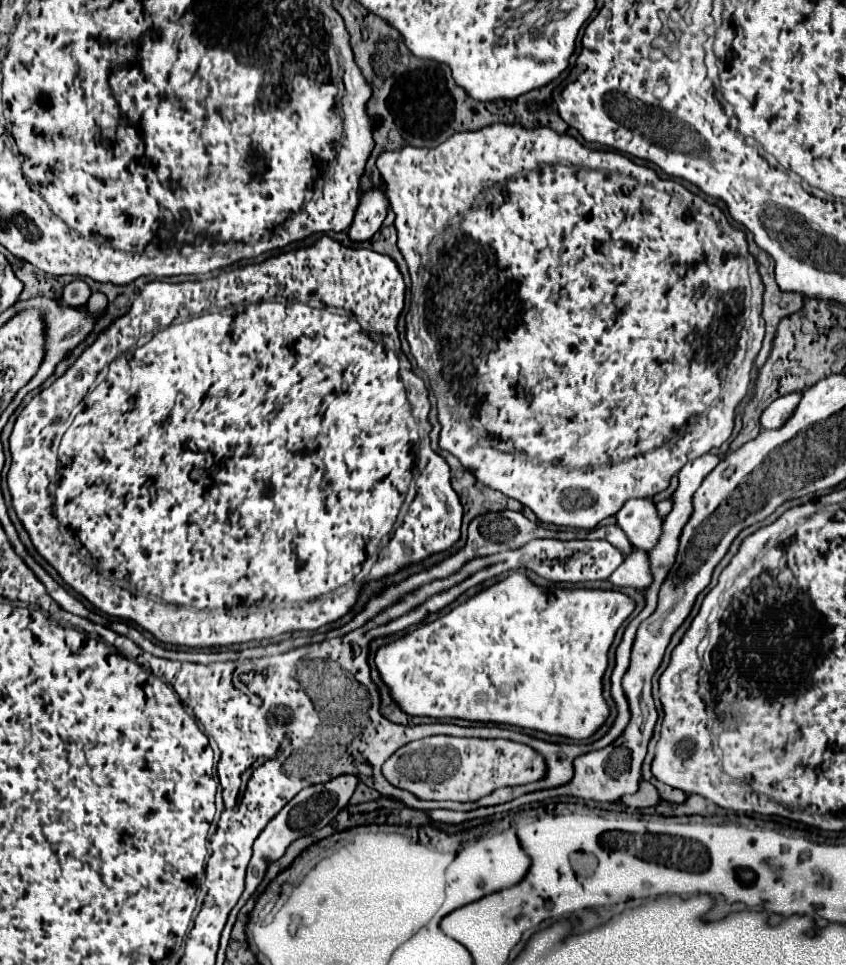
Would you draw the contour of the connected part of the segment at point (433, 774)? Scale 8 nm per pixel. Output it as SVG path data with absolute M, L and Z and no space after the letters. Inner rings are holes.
M435 735L397 749L381 769L385 779L425 801L473 803L499 787L515 787L539 781L547 773L545 759L531 749L507 739L461 739Z

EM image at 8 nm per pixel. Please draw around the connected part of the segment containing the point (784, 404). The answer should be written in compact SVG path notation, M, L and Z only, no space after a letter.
M801 391L787 393L773 401L761 415L763 429L779 429L785 425L785 421L793 415L793 409L797 409L797 401L801 401Z

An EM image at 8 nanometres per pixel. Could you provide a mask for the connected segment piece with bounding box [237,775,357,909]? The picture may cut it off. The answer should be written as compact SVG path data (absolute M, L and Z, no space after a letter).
M341 775L341 777L335 777L335 779L327 781L327 783L311 785L311 787L307 787L307 789L299 791L299 793L267 823L267 827L261 831L261 835L255 839L255 845L253 845L253 857L251 857L251 861L249 861L249 867L247 867L245 891L243 891L241 899L239 899L239 903L237 903L239 909L245 905L245 901L247 901L247 899L255 893L255 889L259 887L259 883L263 881L263 877L265 877L265 873L267 873L267 867L269 867L273 861L281 859L281 857L285 855L287 847L289 847L295 839L299 839L299 837L303 837L303 835L309 835L309 833L313 833L313 831L317 831L317 829L329 825L329 823L337 817L337 813L339 813L343 807L347 807L349 799L351 799L351 795L353 795L353 791L355 791L355 787L357 787L357 777L355 777L355 775Z

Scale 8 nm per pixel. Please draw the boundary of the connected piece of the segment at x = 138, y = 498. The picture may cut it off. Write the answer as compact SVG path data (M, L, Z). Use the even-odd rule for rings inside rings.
M321 237L321 239L319 239L319 241L317 241L317 243L315 243L315 245L311 245L311 247L305 247L305 249L297 249L297 251L289 251L289 253L281 253L281 255L277 255L277 257L271 257L271 259L267 259L267 261L265 261L265 263L261 263L261 265L247 265L247 267L241 267L241 269L233 269L233 271L223 271L223 273L219 273L219 275L217 275L217 277L211 277L211 279L205 279L205 281L185 281L185 283L167 283L167 281L151 281L151 283L147 283L147 285L145 285L145 289L143 289L143 291L141 291L141 293L139 293L139 295L137 295L137 297L135 297L135 301L133 301L133 305L131 305L131 309L129 309L129 313L127 313L127 315L123 315L123 317L121 317L121 319L117 319L117 321L115 321L115 323L113 323L113 325L111 325L111 327L109 327L109 329L107 329L107 331L103 331L103 333L101 333L101 335L99 335L99 339L97 339L97 341L95 341L95 345L91 345L91 347L87 347L87 349L85 349L85 351L83 351L83 355L81 355L81 357L79 357L79 359L77 359L77 361L75 361L75 365L73 365L73 367L71 367L71 369L69 369L69 371L67 371L67 373L65 373L65 375L63 375L63 377L59 377L59 379L55 379L55 383L53 383L53 385L51 385L51 387L47 387L47 389L43 389L43 391L41 391L41 395L37 395L37 397L33 397L33 399L29 399L29 401L27 401L27 403L25 403L25 405L23 405L23 407L21 407L21 409L19 409L19 417L17 417L17 421L15 421L15 427L13 427L13 433L11 433L11 439L9 439L9 443L11 443L11 457L13 457L13 463L11 463L11 469L9 469L9 475L7 475L7 483L9 483L9 491L11 491L11 495L13 495L13 507L15 507L15 511L17 511L17 515L19 515L19 519L21 519L21 521L23 521L23 525L25 525L25 529L27 529L27 531L29 531L29 535L31 535L31 541L33 541L33 545L35 545L35 549L37 549L37 553L39 553L39 555L41 555L41 557L43 557L43 559L45 559L45 561L47 561L47 563L49 563L49 565L51 565L51 567L53 567L53 569L55 569L55 571L57 571L57 573L59 573L59 577L61 577L61 579L63 579L63 581L65 581L65 583L67 583L67 585L69 585L69 587L71 587L71 589L75 589L75 591L77 591L77 593L79 593L79 595L83 595L83 597L85 597L85 599L87 599L87 601L91 601L91 603L93 603L93 605L95 605L95 607L97 607L97 609L101 609L101 611L103 611L103 613L107 613L107 615L113 615L113 617L119 617L119 619L127 619L127 621L135 621L135 623L137 623L137 625L141 625L141 627L143 627L143 629L145 629L145 631L149 631L149 633L153 633L153 635L155 635L155 637L157 637L157 639L159 639L159 641L163 641L163 643L173 643L173 645L187 645L187 647L223 647L223 645L235 645L235 643L237 643L237 645L239 645L239 643L251 643L251 641L263 641L263 639L271 639L271 637L277 637L277 635L281 635L281 633L289 633L289 631L317 631L317 629L319 629L319 627L323 627L323 625L327 625L327 623L333 623L333 621L337 621L337 619L339 619L339 617L343 617L343 615L345 615L345 613L347 613L347 611L349 611L349 609L351 609L351 607L353 607L353 603L355 603L355 601L357 601L357 593L359 593L359 587L361 587L361 585L359 585L359 583L355 583L355 577L357 577L357 573L359 573L359 571L361 571L361 563L363 563L363 561L365 561L365 559L367 559L367 558L368 558L368 557L370 557L370 556L371 556L371 555L374 555L374 554L377 554L377 553L378 553L378 551L379 551L379 543L381 543L381 539L383 539L383 537L387 537L387 535L389 535L389 533L391 533L391 531L393 531L393 525L395 525L395 521L397 521L397 513L399 513L399 509L401 509L401 505L403 505L403 499L405 499L405 495L407 495L407 487L409 487L409 483L411 483L411 479L413 479L413 471L415 471L415 453L417 453L417 449L419 449L419 433L417 433L417 429L419 429L419 425L417 425L417 421L421 421L421 423L423 423L423 425L421 425L421 429L423 429L423 427L427 427L427 413L429 413L429 399L428 399L428 395L429 395L429 391L428 391L428 389L427 389L427 387L426 387L426 386L425 386L425 383L424 383L424 381L423 381L423 380L422 380L422 379L421 379L421 378L420 378L420 377L418 377L418 376L417 376L417 375L416 375L416 374L415 374L415 373L414 373L414 372L413 372L413 371L412 371L412 369L411 369L411 364L410 364L410 362L409 362L409 361L408 361L408 359L407 359L407 358L406 358L406 356L405 356L405 355L404 355L404 354L403 354L403 353L402 353L402 352L401 352L401 347L400 347L400 344L401 344L401 343L400 343L400 339L399 339L399 333L398 333L398 330L397 330L397 319L399 319L399 315L401 315L401 311L403 311L403 299L405 299L405 283L403 283L403 277L401 277L401 273L399 273L399 269L397 269L397 265L395 265L395 261L393 261L393 259L391 259L391 257L387 257L387 255L381 255L381 253L375 253L375 251L371 251L371 249L351 249L351 247L343 247L343 245L341 245L341 243L337 243L337 241L333 241L333 239L329 239L329 237ZM307 301L321 301L321 303L323 303L323 305L327 305L327 307L337 307L337 309L343 309L343 311L349 311L349 309L351 309L351 313L353 313L353 315L355 315L355 317L351 317L351 315L347 315L347 313L343 313L343 315L335 315L335 313L331 313L331 311L327 311L327 309L317 309L317 307L309 307L309 305L307 305ZM141 337L151 337L151 341L147 341L147 343L145 343L145 345L137 345L137 343L139 343L139 339L141 339ZM105 365L109 365L109 373L107 373L107 379L105 379L105 383L101 383L101 385L97 385L97 387L95 387L95 389L93 389L93 391L89 391L89 393L87 393L87 392L88 392L88 389L89 389L89 388L90 388L90 387L91 387L91 385L93 385L93 381L95 381L95 377L97 377L97 375L99 375L99 373L101 373L101 371L103 371L103 369L105 369ZM81 397L85 397L85 399L83 399L83 401L85 401L85 409L83 409L83 411L81 411L81 413L79 413L79 415L77 415L77 417L75 417L75 419L73 419L73 423L71 423L71 427L69 427L69 429L67 429L67 433L65 433L65 435L63 435L63 441L61 441L61 445L59 445L59 481L57 481L57 465L55 465L55 463L57 463L57 461L55 461L55 459L49 459L49 457L47 457L47 455L49 455L49 453L51 453L51 445L53 445L53 439L55 439L55 437L57 437L57 433L59 433L59 427L61 427L61 423L63 423L63 421L65 421L65 419L67 419L67 417L69 417L69 413L71 413L71 411L73 411L73 407L75 407L75 405L79 405L79 403L81 403ZM55 481L57 481L57 487L55 487L55 499L53 499L53 501L51 501L51 499L45 499L45 497L51 497L51 493L49 493L49 487L51 487L51 485L55 485Z

